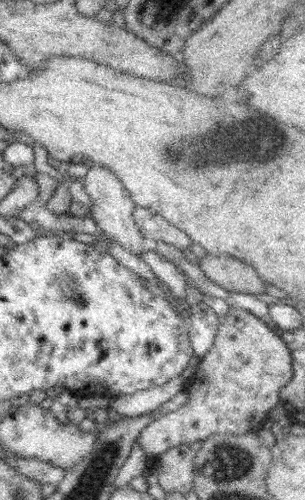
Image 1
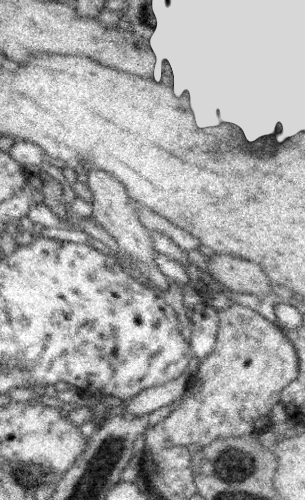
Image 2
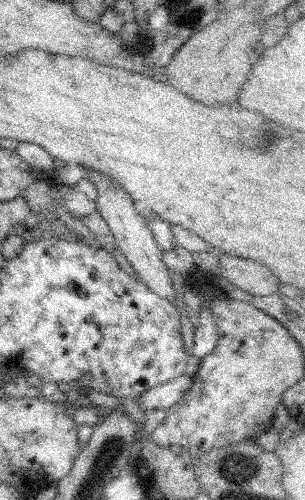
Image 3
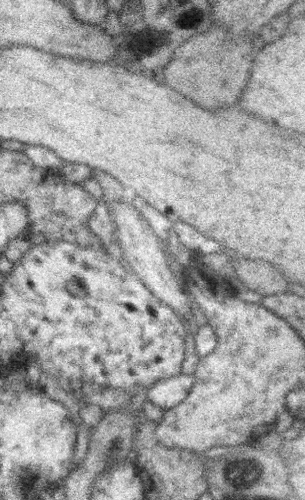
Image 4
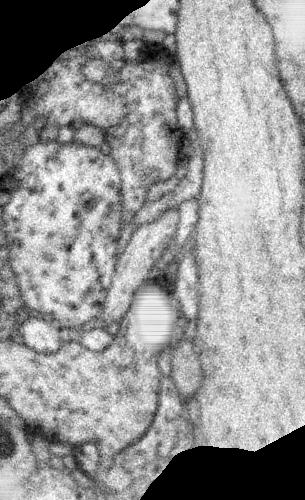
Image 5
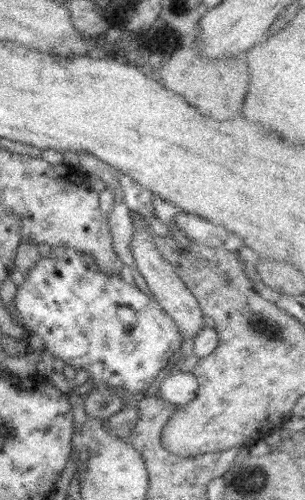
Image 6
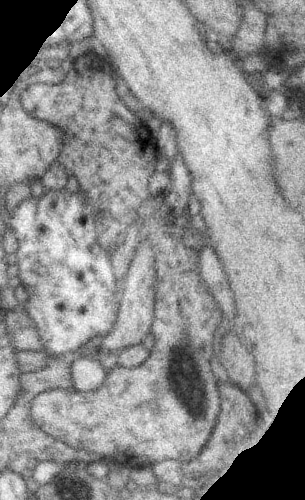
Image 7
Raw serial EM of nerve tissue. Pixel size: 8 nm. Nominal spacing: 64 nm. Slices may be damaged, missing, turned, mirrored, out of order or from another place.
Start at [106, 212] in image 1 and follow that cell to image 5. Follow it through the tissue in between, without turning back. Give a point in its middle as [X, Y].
[149, 241]

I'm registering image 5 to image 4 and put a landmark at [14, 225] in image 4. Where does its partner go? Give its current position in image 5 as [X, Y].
[109, 116]

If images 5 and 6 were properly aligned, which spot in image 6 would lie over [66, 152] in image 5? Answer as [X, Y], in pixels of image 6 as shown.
[25, 279]

